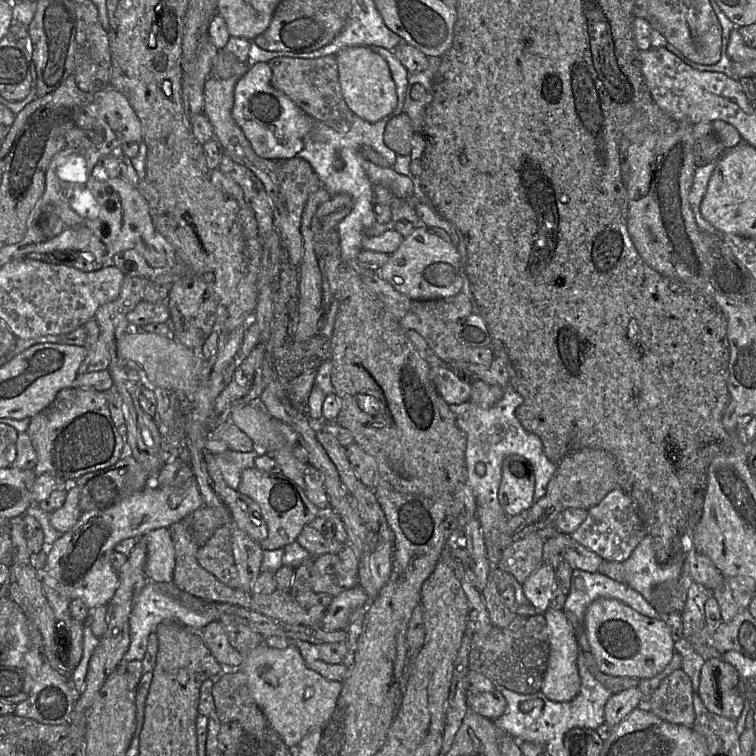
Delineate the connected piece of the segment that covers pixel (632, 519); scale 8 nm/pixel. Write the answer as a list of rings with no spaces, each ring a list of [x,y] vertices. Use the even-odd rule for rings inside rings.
[[[619,487],[610,491],[597,505],[588,509],[587,513],[585,521],[569,536],[603,560],[622,563],[647,534],[633,499]]]

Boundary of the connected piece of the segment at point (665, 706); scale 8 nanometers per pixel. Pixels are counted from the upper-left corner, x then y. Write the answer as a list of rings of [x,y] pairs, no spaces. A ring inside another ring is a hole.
[[[682,668],[673,671],[662,680],[645,708],[666,722],[692,728],[695,711],[690,677]]]

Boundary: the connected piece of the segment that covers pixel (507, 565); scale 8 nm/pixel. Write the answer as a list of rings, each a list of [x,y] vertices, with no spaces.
[[[530,533],[505,548],[498,568],[513,575],[522,584],[543,563],[544,540]]]

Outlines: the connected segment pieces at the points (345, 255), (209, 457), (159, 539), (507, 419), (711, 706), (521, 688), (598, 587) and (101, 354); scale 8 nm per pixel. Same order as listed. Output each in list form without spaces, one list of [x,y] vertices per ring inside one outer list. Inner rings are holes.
[[[367,46],[372,48],[374,52],[379,54],[388,64],[397,95],[397,105],[393,113],[385,118],[370,123],[356,114],[353,115],[353,124],[349,131],[339,133],[327,126],[325,123],[315,120],[313,129],[304,138],[304,147],[296,157],[306,160],[314,172],[317,174],[322,186],[329,192],[331,196],[345,193],[352,197],[353,208],[351,212],[344,217],[337,225],[340,237],[340,251],[342,261],[352,267],[358,267],[357,256],[362,251],[362,241],[365,238],[366,230],[375,223],[373,213],[373,183],[369,180],[364,168],[362,155],[363,147],[371,147],[378,152],[389,166],[395,164],[397,154],[388,148],[384,143],[384,131],[388,121],[399,114],[404,107],[404,95],[407,87],[408,71],[395,57],[393,50],[388,50],[378,46]],[[339,155],[344,162],[341,170],[336,170],[334,167],[334,159]]]
[[[205,450],[205,460],[208,471],[219,471],[225,483],[233,490],[238,490],[241,473],[254,467],[256,451],[249,453],[227,450],[221,454],[211,454]]]
[[[169,528],[149,531],[142,538],[147,545],[147,579],[154,582],[173,582],[176,559]]]
[[[505,387],[501,400],[487,409],[477,406],[470,400],[462,404],[448,405],[455,415],[457,427],[466,434],[466,483],[472,490],[477,507],[487,508],[502,517],[505,513],[498,501],[498,489],[502,463],[507,456],[519,455],[531,464],[534,473],[534,502],[545,494],[548,482],[557,467],[557,464],[551,462],[545,455],[540,439],[527,432],[517,420],[515,411],[522,403],[523,398],[519,393]]]
[[[717,658],[705,660],[701,668],[699,695],[710,712],[736,721],[742,713],[744,702],[734,708],[727,708],[724,704],[720,690],[719,662]]]
[[[544,614],[516,615],[506,628],[494,626],[487,634],[472,634],[469,670],[482,673],[497,686],[522,694],[534,694],[541,691],[549,655],[549,632]]]
[[[578,569],[572,573],[570,592],[563,610],[575,614],[581,624],[584,623],[588,606],[599,598],[617,599],[647,617],[663,618],[642,594],[625,582],[618,582],[600,572]]]
[[[90,319],[84,324],[86,341],[84,347],[87,351],[78,373],[84,375],[91,372],[108,370],[110,365],[110,354],[102,338],[97,320]]]

